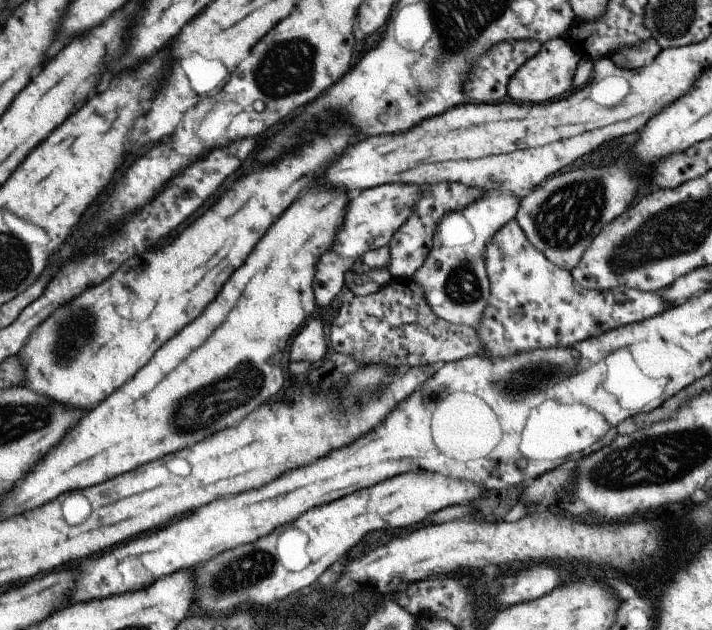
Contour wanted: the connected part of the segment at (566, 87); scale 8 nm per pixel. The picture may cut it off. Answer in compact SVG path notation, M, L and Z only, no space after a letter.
M563 38L542 42L539 52L528 58L509 78L506 86L507 99L525 104L557 100L572 90L571 78L579 61L577 54L567 46Z

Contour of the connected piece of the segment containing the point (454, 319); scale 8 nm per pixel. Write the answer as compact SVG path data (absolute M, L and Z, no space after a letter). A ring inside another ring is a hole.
M487 190L483 198L475 200L473 204L461 210L453 210L439 220L433 232L434 245L429 250L425 262L410 276L423 290L423 300L437 318L471 328L475 328L481 322L481 314L489 300L483 250L489 238L505 222L514 218L517 207L517 198L513 198L511 194Z

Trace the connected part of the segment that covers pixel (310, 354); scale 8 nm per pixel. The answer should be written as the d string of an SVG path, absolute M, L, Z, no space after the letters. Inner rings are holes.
M312 319L307 322L301 330L293 336L289 349L289 358L291 362L316 362L325 356L327 351L323 330L318 319Z

